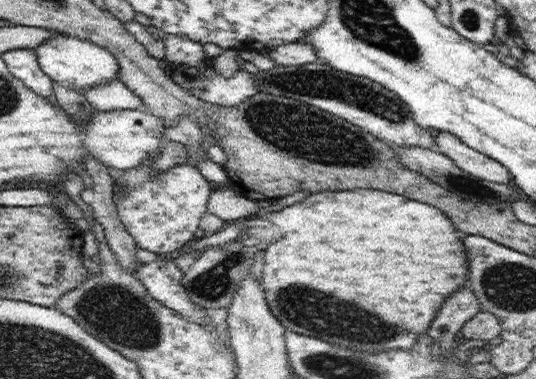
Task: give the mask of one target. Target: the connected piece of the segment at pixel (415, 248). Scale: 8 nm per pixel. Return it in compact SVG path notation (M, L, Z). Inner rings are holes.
M377 190L321 191L317 194L310 194L311 196L307 196L305 200L297 202L293 206L271 208L271 212L263 216L279 226L279 230L283 232L283 238L267 244L264 260L259 263L263 268L264 296L273 316L278 318L278 322L286 331L297 332L302 336L323 340L329 344L335 344L335 346L343 346L343 348L352 350L353 353L372 355L397 348L410 350L418 342L418 339L428 332L444 301L450 298L451 294L458 292L457 288L465 287L463 282L468 282L469 260L465 254L463 238L459 238L459 236L463 236L462 233L453 226L453 222L443 214L441 209L437 210L436 205L421 204L421 202L409 200L405 196L395 196L395 194L377 192Z

